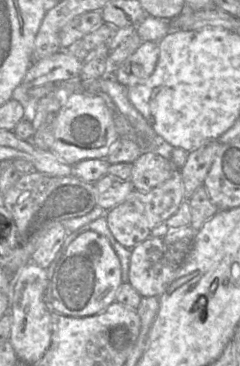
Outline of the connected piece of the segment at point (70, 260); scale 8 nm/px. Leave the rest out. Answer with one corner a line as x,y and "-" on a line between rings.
88,230
78,235
59,261
47,269
46,302
52,311
71,317
99,314
115,301
122,283
120,260
110,242
99,233

